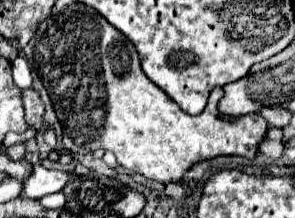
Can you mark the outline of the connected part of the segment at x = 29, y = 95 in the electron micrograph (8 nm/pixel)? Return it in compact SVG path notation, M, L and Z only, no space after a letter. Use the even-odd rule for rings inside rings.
M33 89L23 91L23 105L25 105L27 123L41 129L43 127L43 103L41 103L37 91L33 91Z

